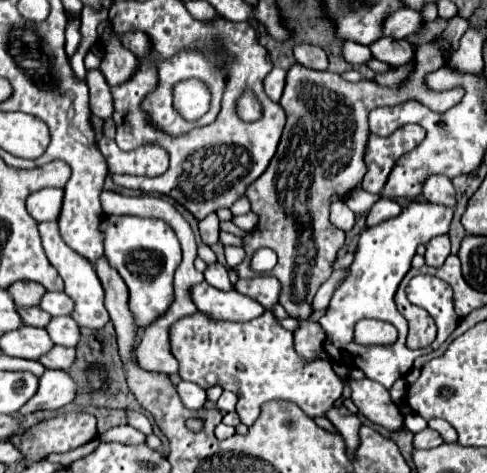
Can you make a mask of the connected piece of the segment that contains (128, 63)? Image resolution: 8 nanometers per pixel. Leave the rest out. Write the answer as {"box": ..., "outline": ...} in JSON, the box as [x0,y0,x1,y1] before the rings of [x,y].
{"box":[98,22,138,86],"outline":[[[104,22],[98,28],[100,40],[106,42],[106,54],[102,58],[100,70],[106,76],[106,82],[110,86],[118,86],[118,84],[124,84],[126,80],[130,80],[130,76],[138,68],[138,60],[126,48],[120,48],[120,42],[112,38],[110,30],[112,30],[110,22]]]}

